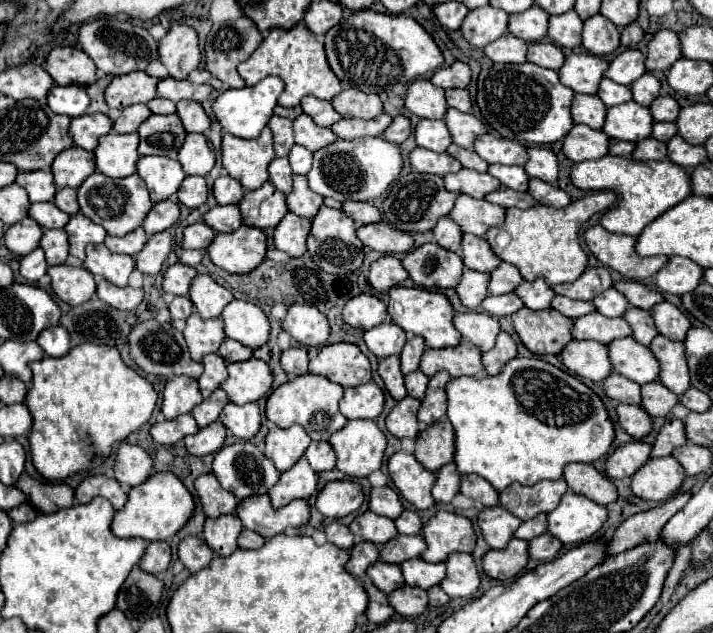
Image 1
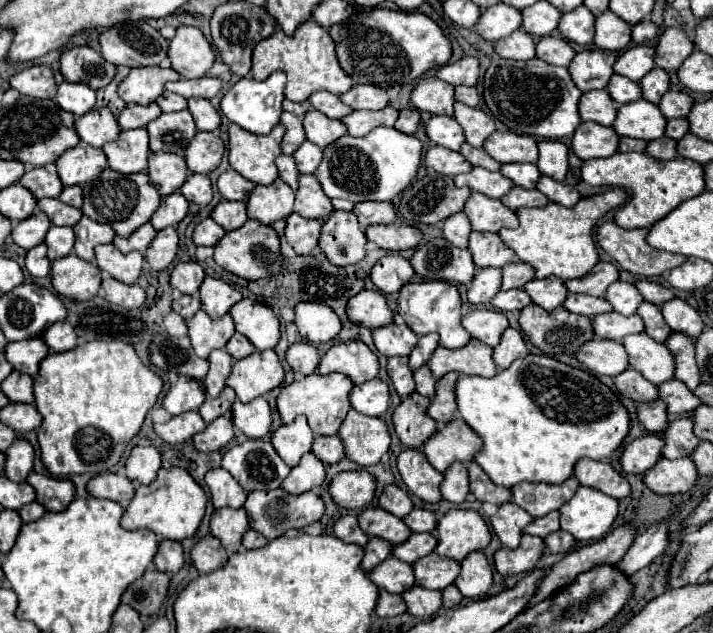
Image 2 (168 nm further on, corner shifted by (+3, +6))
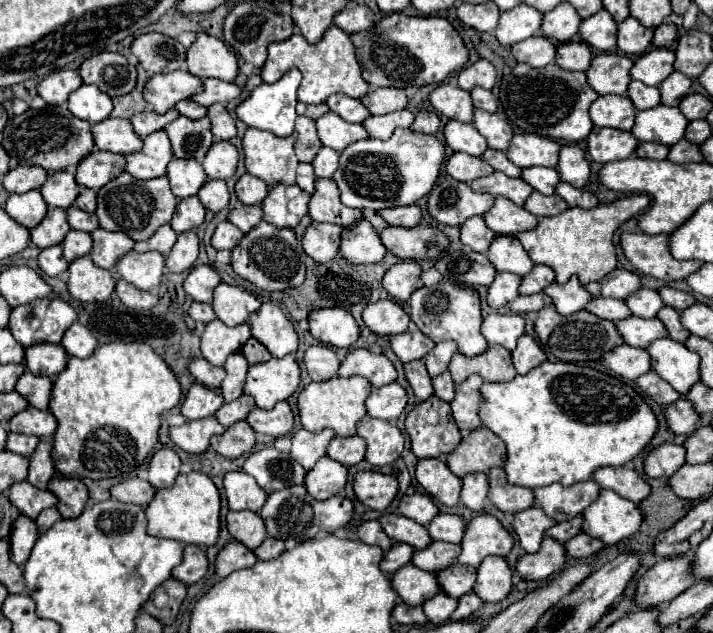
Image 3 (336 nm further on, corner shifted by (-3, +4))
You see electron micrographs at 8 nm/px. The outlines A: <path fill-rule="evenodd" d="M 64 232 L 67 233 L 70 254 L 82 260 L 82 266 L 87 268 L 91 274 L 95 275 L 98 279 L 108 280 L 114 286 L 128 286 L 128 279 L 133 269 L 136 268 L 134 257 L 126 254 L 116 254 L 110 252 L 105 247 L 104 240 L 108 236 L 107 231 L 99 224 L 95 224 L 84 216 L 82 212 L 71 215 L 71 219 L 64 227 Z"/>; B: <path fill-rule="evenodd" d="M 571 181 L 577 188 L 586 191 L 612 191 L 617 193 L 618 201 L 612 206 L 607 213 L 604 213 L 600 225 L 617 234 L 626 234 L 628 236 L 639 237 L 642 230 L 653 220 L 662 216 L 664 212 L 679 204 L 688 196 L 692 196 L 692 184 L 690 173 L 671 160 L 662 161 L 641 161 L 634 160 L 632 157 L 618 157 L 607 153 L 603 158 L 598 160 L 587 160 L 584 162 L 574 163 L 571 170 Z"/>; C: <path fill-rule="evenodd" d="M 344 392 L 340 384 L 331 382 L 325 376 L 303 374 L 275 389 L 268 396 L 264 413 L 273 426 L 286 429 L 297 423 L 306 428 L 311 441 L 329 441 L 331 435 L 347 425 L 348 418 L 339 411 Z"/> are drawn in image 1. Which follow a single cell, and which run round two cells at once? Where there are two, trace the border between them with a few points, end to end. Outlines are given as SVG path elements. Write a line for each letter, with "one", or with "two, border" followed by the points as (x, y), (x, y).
A: two, border (103, 243), (90, 244), (85, 249), (84, 261)
B: one
C: one

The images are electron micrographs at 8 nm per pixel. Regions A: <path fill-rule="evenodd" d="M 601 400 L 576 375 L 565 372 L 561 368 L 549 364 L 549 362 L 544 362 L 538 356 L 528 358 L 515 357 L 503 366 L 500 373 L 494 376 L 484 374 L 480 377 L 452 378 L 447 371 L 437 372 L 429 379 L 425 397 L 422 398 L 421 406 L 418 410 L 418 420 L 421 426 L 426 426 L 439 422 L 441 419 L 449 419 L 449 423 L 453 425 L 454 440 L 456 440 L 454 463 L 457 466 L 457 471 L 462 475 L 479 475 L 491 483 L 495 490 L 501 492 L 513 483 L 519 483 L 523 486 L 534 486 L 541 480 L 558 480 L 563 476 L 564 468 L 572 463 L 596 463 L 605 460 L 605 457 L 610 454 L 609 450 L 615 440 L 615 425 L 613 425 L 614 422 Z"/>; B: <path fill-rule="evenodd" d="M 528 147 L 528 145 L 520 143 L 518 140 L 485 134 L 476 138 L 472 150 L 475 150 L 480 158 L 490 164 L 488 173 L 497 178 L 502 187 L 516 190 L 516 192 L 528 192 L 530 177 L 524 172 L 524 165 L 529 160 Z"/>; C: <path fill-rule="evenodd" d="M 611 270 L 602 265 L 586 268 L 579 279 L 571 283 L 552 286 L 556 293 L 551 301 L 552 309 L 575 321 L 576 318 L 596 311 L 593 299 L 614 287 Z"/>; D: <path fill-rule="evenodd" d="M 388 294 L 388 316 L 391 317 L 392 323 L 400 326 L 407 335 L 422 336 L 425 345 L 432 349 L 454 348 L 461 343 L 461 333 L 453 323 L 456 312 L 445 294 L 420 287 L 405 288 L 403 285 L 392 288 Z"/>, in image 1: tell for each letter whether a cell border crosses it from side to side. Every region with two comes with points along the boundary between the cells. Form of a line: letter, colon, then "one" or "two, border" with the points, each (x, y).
A: two, border (452, 379), (445, 387), (447, 399), (446, 418)
B: two, border (490, 165), (492, 163), (500, 163), (523, 166)
C: two, border (556, 295), (565, 295), (591, 302)
D: one

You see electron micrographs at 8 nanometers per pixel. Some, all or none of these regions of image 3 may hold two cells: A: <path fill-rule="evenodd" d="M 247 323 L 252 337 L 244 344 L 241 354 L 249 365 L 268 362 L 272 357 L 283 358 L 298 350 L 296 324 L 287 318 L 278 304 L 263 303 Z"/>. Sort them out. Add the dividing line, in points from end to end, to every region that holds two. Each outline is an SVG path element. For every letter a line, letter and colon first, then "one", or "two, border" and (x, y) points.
A: two, border (252, 337), (255, 337), (273, 356)

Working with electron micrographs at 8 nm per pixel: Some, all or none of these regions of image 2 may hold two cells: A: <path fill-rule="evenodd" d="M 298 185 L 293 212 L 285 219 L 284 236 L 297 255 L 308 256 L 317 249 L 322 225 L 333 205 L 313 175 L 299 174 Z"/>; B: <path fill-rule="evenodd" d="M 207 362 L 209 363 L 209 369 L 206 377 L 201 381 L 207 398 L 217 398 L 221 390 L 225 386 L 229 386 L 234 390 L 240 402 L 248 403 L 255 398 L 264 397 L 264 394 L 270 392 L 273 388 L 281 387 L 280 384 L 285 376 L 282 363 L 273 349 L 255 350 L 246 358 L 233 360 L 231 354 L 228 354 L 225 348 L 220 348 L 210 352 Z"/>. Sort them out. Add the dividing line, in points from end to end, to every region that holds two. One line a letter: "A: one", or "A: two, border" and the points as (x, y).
A: two, border (293, 211), (304, 217), (322, 217), (324, 219)
B: two, border (234, 360), (224, 382), (226, 385)

